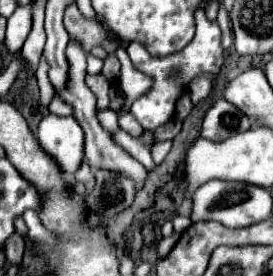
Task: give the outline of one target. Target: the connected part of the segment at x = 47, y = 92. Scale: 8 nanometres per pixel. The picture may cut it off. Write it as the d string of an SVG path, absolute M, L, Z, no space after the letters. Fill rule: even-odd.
M42 58L42 60L40 60L40 66L38 66L38 70L36 70L36 78L38 78L38 86L40 86L40 104L38 104L36 110L46 108L48 102L52 102L52 98L54 98L52 84L50 84L46 72L48 72L48 64L46 64L44 58Z

